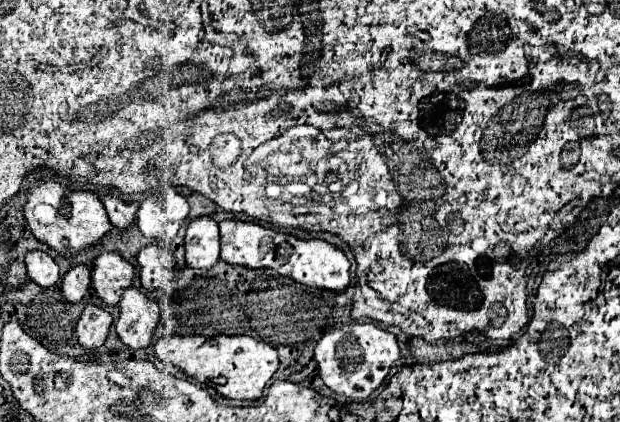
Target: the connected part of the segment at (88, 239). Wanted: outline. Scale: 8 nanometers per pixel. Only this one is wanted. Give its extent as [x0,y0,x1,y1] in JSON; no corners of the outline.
[24,182,112,258]

